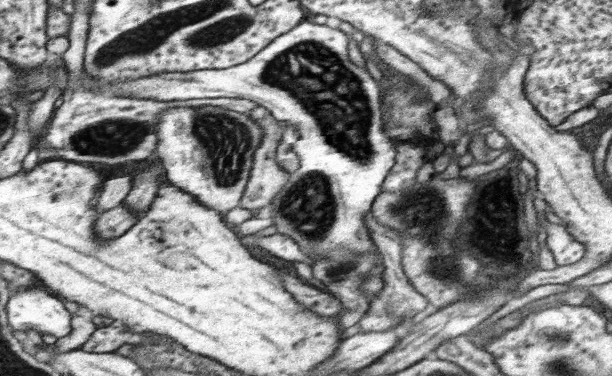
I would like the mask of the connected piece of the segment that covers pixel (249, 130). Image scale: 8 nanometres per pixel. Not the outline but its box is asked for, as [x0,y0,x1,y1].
[155,105,262,214]

